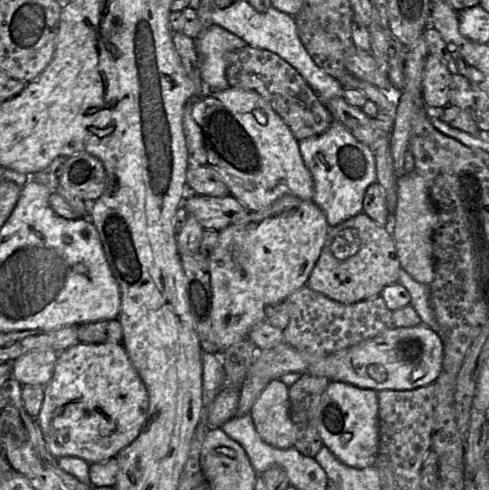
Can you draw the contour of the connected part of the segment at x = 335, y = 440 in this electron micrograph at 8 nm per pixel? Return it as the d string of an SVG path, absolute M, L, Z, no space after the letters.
M330 382L324 391L317 417L318 433L327 447L345 465L364 469L374 466L379 450L379 405L377 392L344 382Z

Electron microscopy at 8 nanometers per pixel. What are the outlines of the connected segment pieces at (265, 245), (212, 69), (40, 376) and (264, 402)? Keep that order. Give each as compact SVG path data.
M288 194L280 197L267 208L255 212L248 211L242 220L229 225L219 232L217 243L211 254L207 257L212 292L212 331L214 333L214 341L220 352L224 352L231 345L248 338L250 329L259 322L265 321L266 309L268 307L278 304L283 300L287 300L292 293L307 284L309 275L313 270L325 243L329 228L324 212L312 199L302 200L296 196Z
M213 24L200 34L200 77L206 87L228 88L226 55L247 44L237 35Z
M52 350L25 354L12 363L12 376L22 386L45 387L52 377L58 354Z
M279 379L267 383L249 414L257 433L264 442L278 449L289 449L294 446L295 426L289 411L289 387Z

